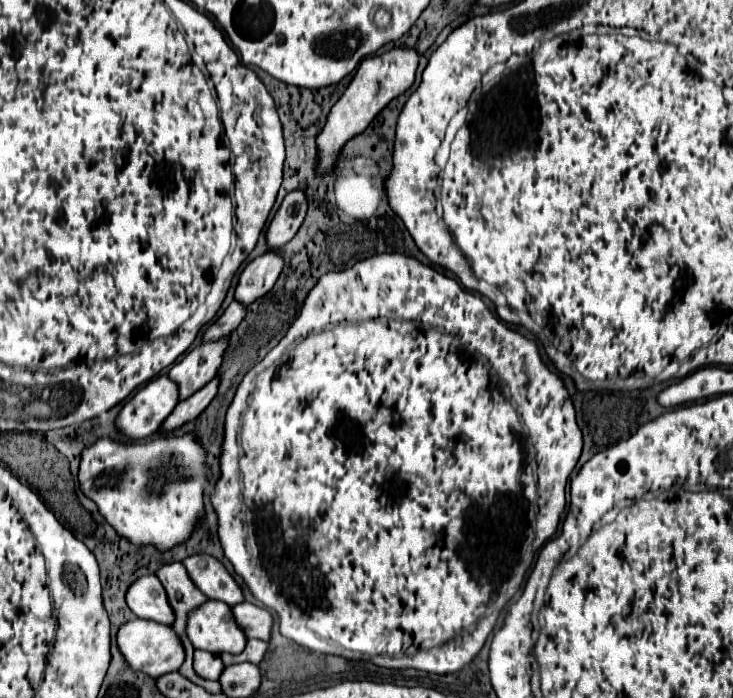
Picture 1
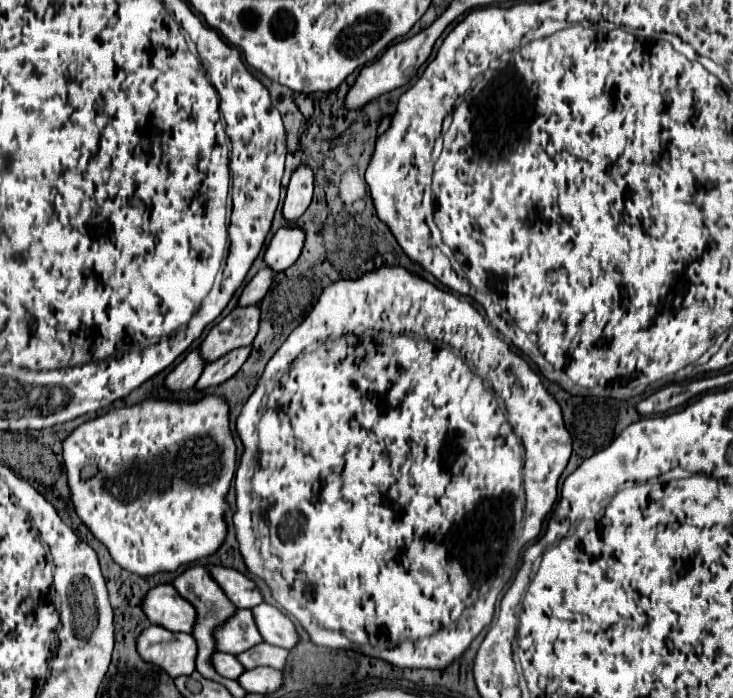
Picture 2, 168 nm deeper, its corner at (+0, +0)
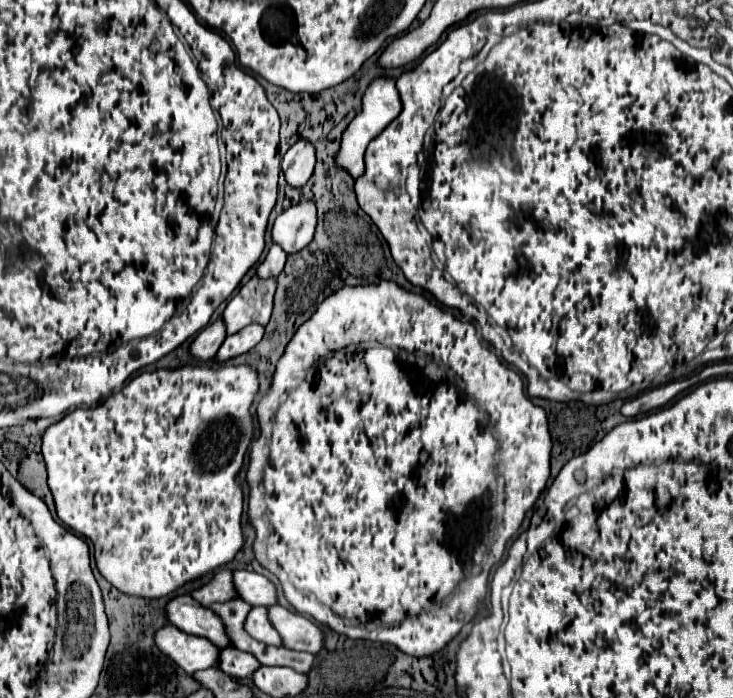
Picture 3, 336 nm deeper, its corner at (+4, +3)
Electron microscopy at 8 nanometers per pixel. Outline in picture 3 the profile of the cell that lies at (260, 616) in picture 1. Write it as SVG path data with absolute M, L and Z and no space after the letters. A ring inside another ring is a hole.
M270 606L270 620L290 650L318 654L324 648L324 632L306 616L292 612L284 606Z

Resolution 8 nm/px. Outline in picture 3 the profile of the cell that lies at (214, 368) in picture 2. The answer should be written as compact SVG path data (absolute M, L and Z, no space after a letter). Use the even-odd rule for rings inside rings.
M248 324L246 328L242 328L240 332L228 336L224 340L224 344L220 346L216 358L220 362L224 362L224 360L230 360L234 356L240 356L240 354L248 352L250 348L254 348L262 340L262 336L264 336L264 326L260 326L260 324L258 326L256 324Z

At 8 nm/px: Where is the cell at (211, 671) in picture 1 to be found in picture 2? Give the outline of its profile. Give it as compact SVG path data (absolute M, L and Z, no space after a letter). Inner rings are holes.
M214 653L212 665L222 677L228 677L228 679L236 679L244 671L244 667L236 661L236 657L228 653Z

